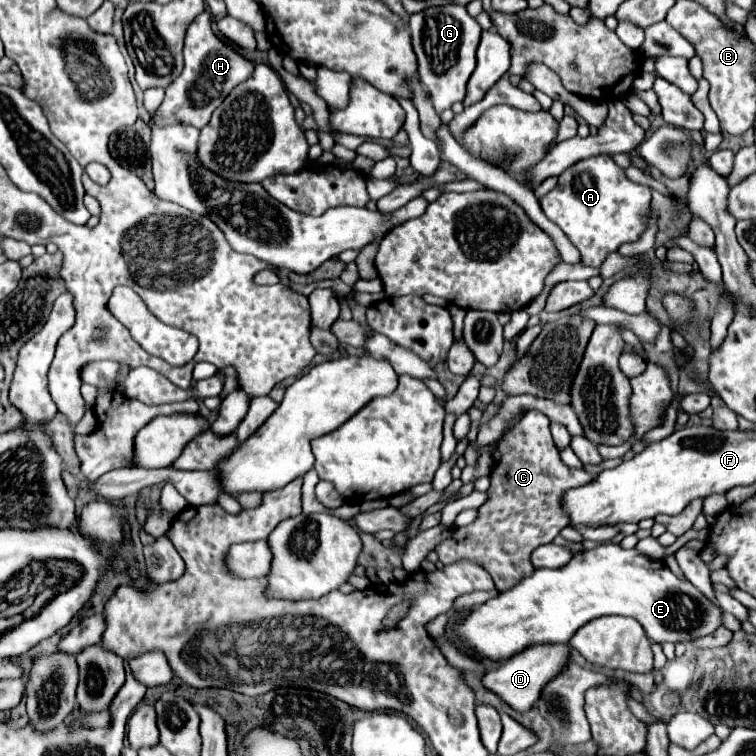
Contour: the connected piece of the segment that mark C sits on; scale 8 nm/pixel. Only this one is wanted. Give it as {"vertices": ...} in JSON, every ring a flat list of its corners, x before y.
{"vertices":[[528,412,520,424,498,440,500,458,490,470,488,500,478,508,478,518,468,526,454,528,452,536,434,548,444,566,464,558,476,560,492,576,498,592,516,586,534,572,530,564,532,550,552,542,568,526,568,516,560,510,560,496,564,490,592,480,586,470,572,470,562,464,548,426,550,422,544,414]]}

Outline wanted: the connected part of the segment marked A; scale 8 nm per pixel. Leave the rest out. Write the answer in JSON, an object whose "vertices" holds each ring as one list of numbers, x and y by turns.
{"vertices":[[594,156,588,160,580,160,578,164,568,168,568,172,562,172,558,178,558,186,540,198,540,206,548,220,560,226,562,232,572,240,572,244,582,254,582,262,588,266,600,266,604,262,604,256,616,252,622,242,638,240,644,232,646,222,642,216,650,206,650,188,646,184,632,182,610,156]]}

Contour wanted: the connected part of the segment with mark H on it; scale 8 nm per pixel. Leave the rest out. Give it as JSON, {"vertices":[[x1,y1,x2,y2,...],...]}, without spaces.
{"vertices":[[202,12,196,20,188,26,186,40,184,40,184,70,182,74,166,88,166,98,156,112,158,124,172,124,172,122,186,122,196,128,208,124,210,114,224,102,232,88,240,82,248,80,254,72,254,62,234,50,230,44,220,40,212,30,212,16,210,12]]}

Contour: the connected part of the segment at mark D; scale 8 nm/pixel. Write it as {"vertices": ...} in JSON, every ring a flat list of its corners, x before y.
{"vertices":[[536,644,536,646,528,646,526,650,518,652,516,656,512,656,508,660,504,660,500,664,500,668,488,670,486,674,480,676,480,680,482,680,484,688,494,692,512,710,528,712,534,706,534,702,538,700,544,684,548,680,552,680,552,676,556,676,556,672,560,672,560,668,564,668,566,662,568,662,568,646,566,644]]}

